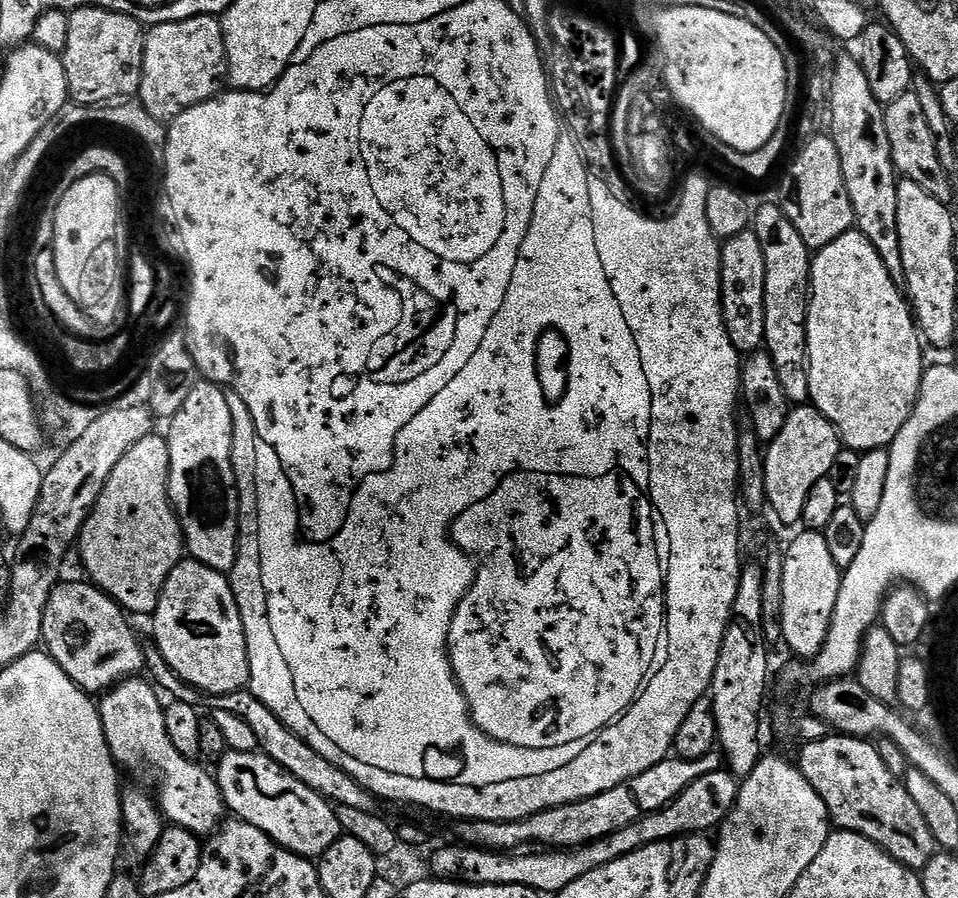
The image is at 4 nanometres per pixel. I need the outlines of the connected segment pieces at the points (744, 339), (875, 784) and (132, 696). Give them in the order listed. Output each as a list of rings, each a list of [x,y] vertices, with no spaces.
[[[749,230],[723,241],[720,250],[720,301],[724,311],[730,342],[741,354],[764,348],[766,334],[766,258],[762,258],[762,242]]]
[[[829,734],[824,739],[805,741],[800,747],[800,754],[796,757],[797,767],[826,803],[829,821],[839,831],[860,833],[870,838],[895,860],[913,870],[922,870],[938,855],[936,839],[934,834],[930,834],[930,826],[926,826],[926,818],[922,818],[922,810],[918,810],[903,781],[887,769],[871,741],[861,737]]]
[[[125,678],[99,697],[100,721],[112,759],[121,769],[140,768],[145,764],[150,771],[160,772],[156,776],[154,792],[165,821],[177,828],[190,830],[195,836],[207,837],[217,831],[226,816],[216,777],[209,769],[207,772],[203,768],[203,763],[174,750],[166,734],[165,705],[160,704],[161,693],[147,679],[140,679],[144,678]]]

